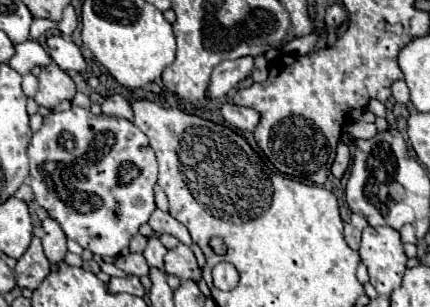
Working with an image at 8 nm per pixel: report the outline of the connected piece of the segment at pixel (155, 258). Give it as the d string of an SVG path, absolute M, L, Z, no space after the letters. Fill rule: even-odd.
M156 236L148 238L148 248L144 250L144 258L152 268L160 268L164 272L164 254L168 250L162 246L162 242Z

